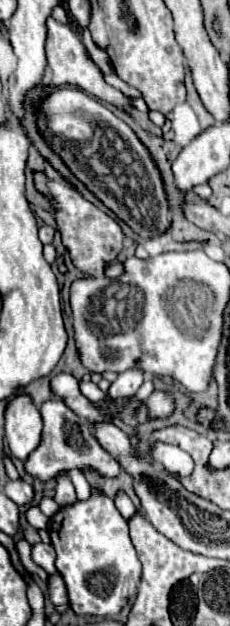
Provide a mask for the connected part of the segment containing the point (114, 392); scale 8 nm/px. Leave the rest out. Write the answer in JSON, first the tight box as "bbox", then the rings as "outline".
{"bbox":[107,368,145,400],"outline":[[[137,368],[127,370],[127,372],[119,374],[117,380],[109,386],[107,398],[113,398],[113,400],[129,398],[129,396],[133,396],[139,390],[139,386],[143,384],[143,380],[145,380],[145,376],[143,376],[141,370],[137,370]]]}

